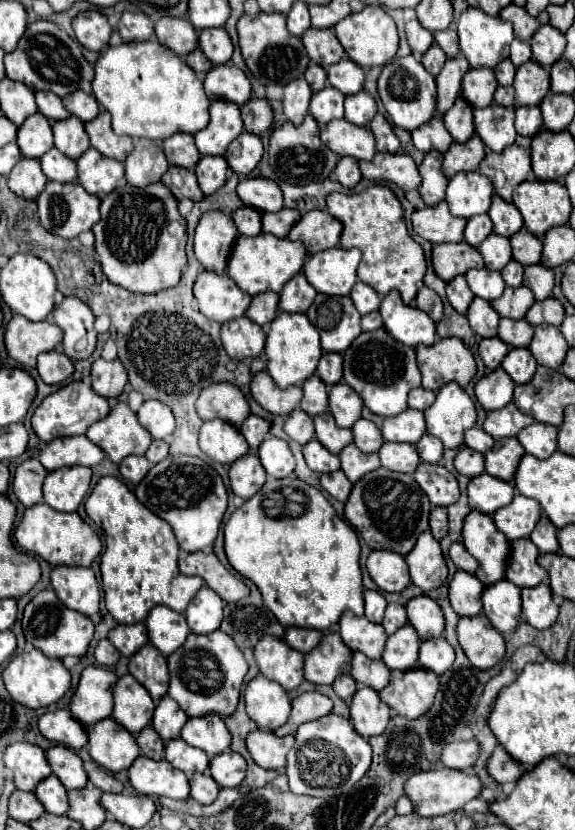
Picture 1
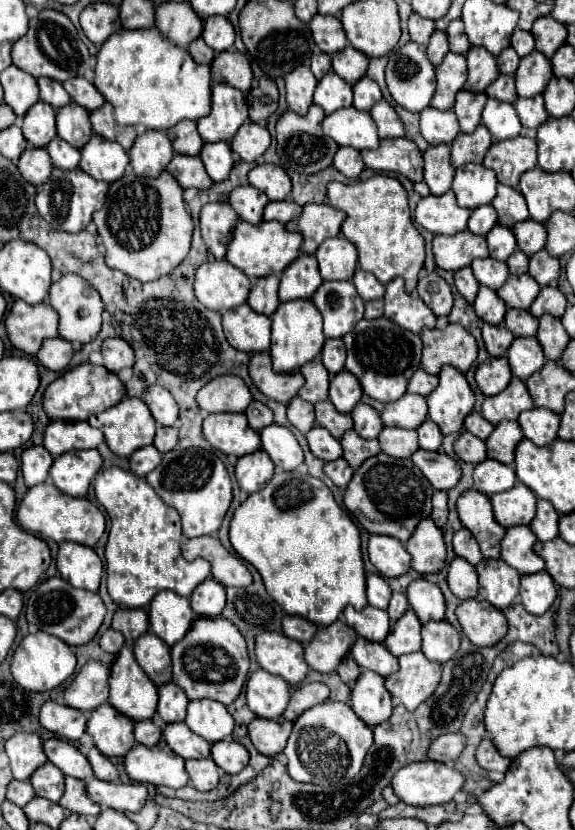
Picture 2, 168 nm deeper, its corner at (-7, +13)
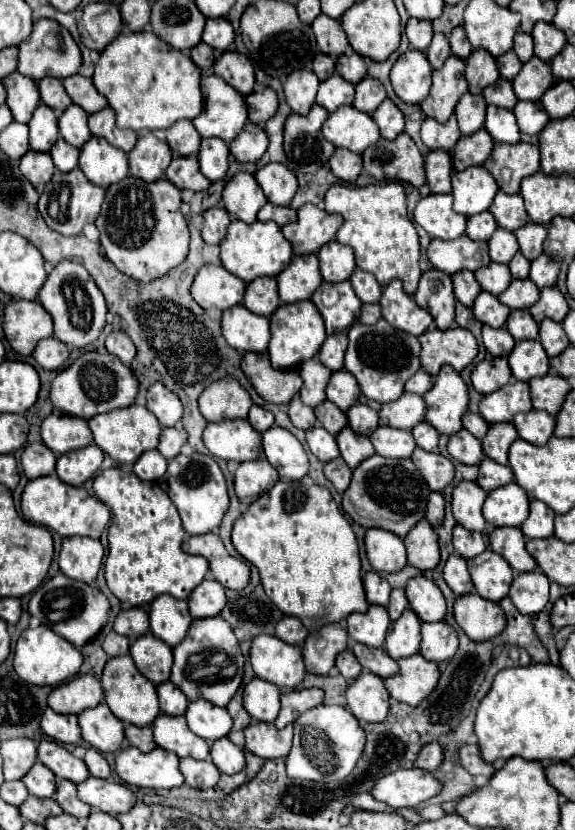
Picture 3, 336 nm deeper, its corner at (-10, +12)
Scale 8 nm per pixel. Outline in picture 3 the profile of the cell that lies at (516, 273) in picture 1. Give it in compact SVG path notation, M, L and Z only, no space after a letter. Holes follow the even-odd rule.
M516 253L514 259L508 263L508 267L510 267L514 279L526 279L530 273L530 261L526 257L522 257L522 253Z

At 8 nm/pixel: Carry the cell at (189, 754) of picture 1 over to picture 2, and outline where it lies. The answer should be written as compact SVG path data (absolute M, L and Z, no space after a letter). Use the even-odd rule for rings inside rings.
M185 722L167 724L163 730L163 738L169 744L169 748L179 756L183 756L185 760L211 756L211 744L201 736L193 734Z

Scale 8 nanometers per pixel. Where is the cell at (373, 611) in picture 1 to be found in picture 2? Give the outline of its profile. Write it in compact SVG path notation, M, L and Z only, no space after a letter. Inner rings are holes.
M369 574L367 576L367 600L369 606L375 608L387 608L389 606L389 598L391 598L391 588L387 584L387 580L379 574Z

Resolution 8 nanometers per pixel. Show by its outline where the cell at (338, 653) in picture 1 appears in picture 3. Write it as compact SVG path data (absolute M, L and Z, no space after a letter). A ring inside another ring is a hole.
M330 623L310 633L302 645L302 657L308 673L328 675L334 667L338 653L348 647L348 633L338 625Z

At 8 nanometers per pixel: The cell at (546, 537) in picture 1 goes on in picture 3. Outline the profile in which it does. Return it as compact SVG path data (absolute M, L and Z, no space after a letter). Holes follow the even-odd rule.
M530 501L530 515L520 529L528 539L550 537L554 533L554 517L556 513L550 513L542 501Z

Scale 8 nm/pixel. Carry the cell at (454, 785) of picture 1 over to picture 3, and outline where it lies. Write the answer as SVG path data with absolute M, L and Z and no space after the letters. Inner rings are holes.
M398 769L394 773L388 773L386 777L380 777L372 787L372 797L376 801L386 803L392 809L400 807L416 807L434 795L438 795L438 781L434 781L434 775L424 769Z

